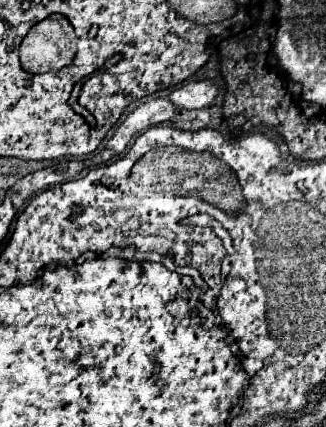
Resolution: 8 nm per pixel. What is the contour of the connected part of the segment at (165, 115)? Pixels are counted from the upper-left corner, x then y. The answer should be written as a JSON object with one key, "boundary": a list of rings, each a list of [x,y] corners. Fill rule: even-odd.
{"boundary":[[[152,98],[132,110],[122,126],[112,136],[112,156],[122,154],[134,136],[148,130],[150,126],[158,126],[174,116],[174,104],[168,98]]]}

